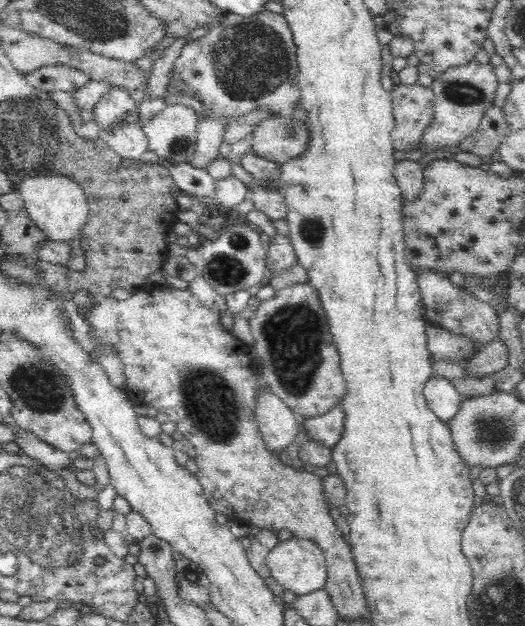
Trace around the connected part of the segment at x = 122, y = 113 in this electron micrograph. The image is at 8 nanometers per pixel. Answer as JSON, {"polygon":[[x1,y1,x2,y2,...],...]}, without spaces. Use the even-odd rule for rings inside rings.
{"polygon":[[113,85,110,91,95,105,94,119,100,128,108,127,119,121,138,123,139,104,131,99,126,88]]}

